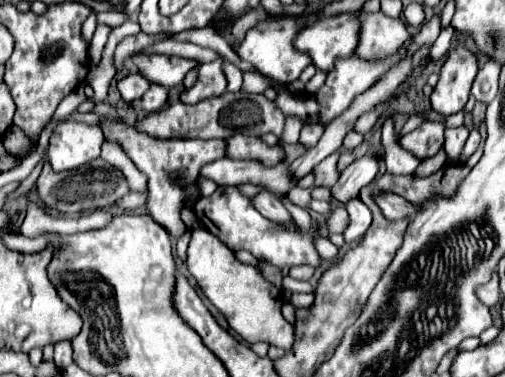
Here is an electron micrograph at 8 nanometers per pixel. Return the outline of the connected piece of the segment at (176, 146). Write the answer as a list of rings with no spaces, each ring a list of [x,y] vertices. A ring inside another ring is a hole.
[[[103,118],[103,132],[109,140],[117,142],[123,152],[135,162],[135,166],[147,176],[147,186],[149,186],[149,198],[147,198],[147,210],[151,214],[151,218],[155,222],[159,222],[175,240],[181,238],[189,228],[185,226],[185,222],[181,220],[181,208],[185,206],[187,200],[187,192],[185,190],[177,190],[177,186],[173,186],[175,182],[183,182],[183,184],[195,184],[199,170],[217,160],[223,158],[225,154],[225,140],[157,140],[151,138],[147,134],[141,134],[135,130],[135,126],[127,126],[123,122],[117,120],[109,120]]]

